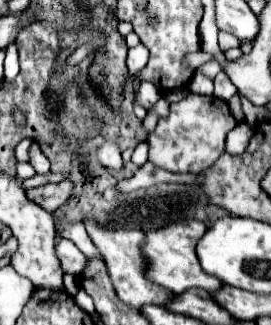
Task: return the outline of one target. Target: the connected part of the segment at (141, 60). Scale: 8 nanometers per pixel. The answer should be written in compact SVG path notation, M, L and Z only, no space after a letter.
M138 44L136 48L130 48L128 50L128 60L126 60L126 64L128 64L128 72L130 72L130 78L132 78L132 86L134 86L134 92L138 90L138 80L136 80L136 74L148 64L148 50L142 46L142 44Z

